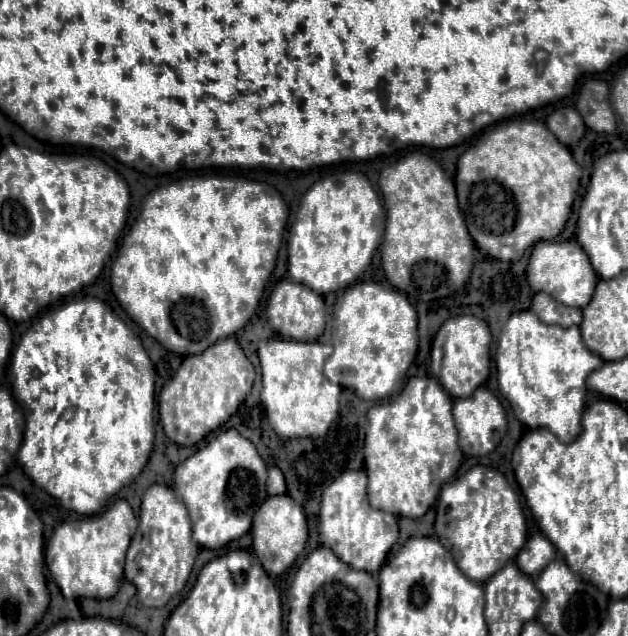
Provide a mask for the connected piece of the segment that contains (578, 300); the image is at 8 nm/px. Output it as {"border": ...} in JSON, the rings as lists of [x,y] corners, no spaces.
{"border":[[[577,241],[537,243],[529,259],[527,277],[533,291],[545,291],[557,303],[567,305],[567,307],[577,307],[577,309],[583,309],[589,303],[589,297],[593,297],[593,289],[597,285],[597,273],[593,271],[587,253],[581,249]]]}

